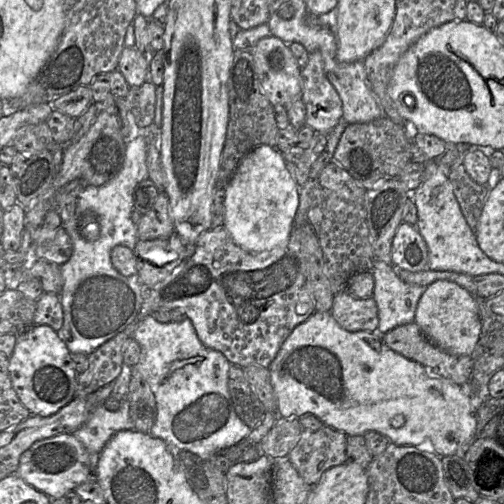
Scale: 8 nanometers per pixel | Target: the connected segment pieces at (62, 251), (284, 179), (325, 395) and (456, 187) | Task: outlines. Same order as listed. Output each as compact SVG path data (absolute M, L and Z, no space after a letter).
M40 227L37 230L38 259L62 265L69 260L73 253L71 238L64 227L57 229Z
M260 145L239 162L224 197L224 228L245 251L261 253L285 246L294 228L299 207L299 187L288 171L281 152Z
M315 311L305 322L297 325L281 345L276 357L269 366L271 383L276 397L276 414L286 419L299 419L305 415L314 415L320 419L325 426L343 432L347 436L364 435L369 431L375 431L386 436L389 441L399 446L414 446L429 440L439 457L456 455L464 458L464 454L474 440L477 427L476 419L476 397L472 396L466 386L460 386L448 379L432 374L423 365L407 359L401 354L391 350L383 341L378 332L349 332L343 329L330 312Z
M453 163L448 172L448 179L466 222L475 232L490 193L490 185L474 182L463 163Z

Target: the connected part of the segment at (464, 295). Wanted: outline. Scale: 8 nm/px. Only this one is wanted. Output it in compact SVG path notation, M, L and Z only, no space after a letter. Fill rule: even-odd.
M437 280L426 287L418 302L414 322L433 344L452 355L471 356L480 338L481 320L475 297L448 280Z

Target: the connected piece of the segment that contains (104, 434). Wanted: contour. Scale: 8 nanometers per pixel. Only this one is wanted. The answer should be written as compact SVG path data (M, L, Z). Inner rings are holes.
M112 381L87 396L90 397L91 414L86 423L72 433L84 446L93 473L103 448L113 435L121 430L134 429L127 400L119 401L121 406L114 412L103 407L103 403L110 397L113 387L114 382Z

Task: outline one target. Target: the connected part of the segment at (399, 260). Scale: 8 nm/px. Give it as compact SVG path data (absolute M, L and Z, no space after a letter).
M399 225L392 240L391 259L394 267L411 272L428 269L428 248L415 226Z

